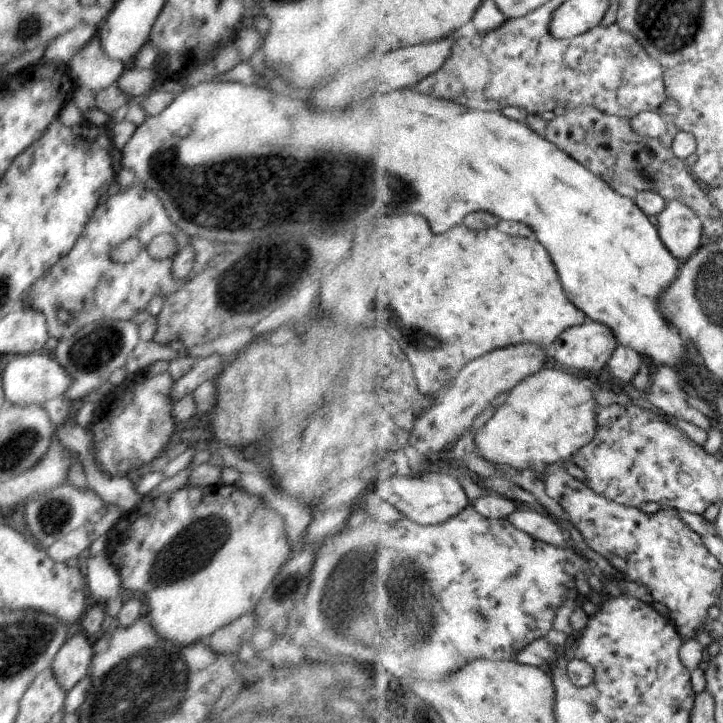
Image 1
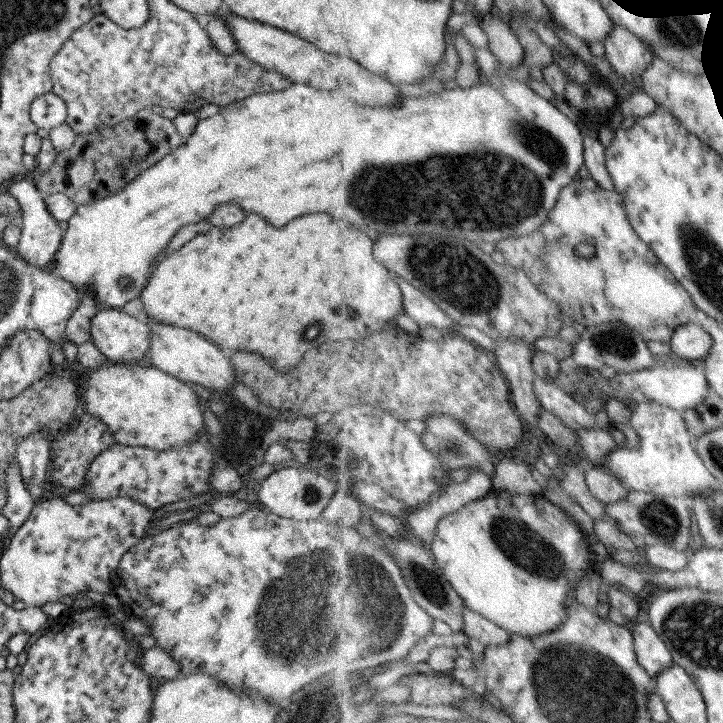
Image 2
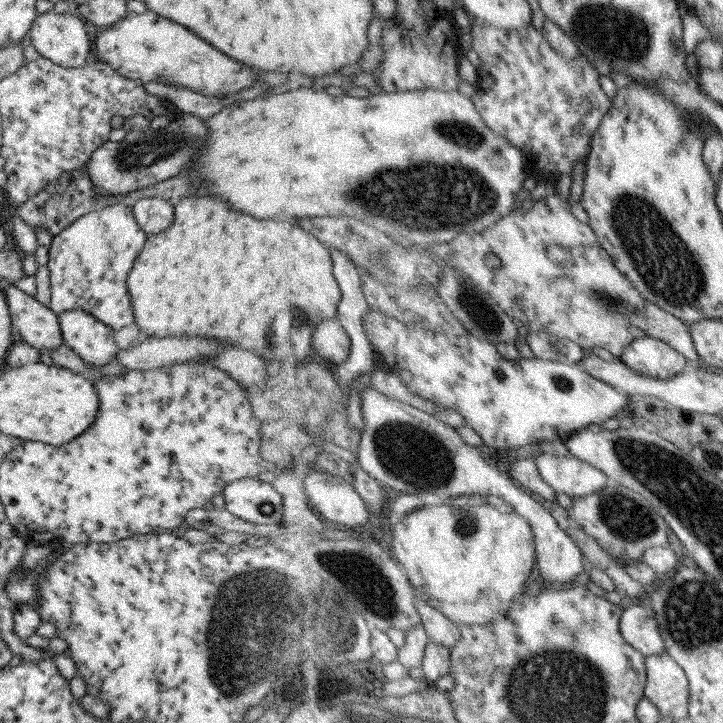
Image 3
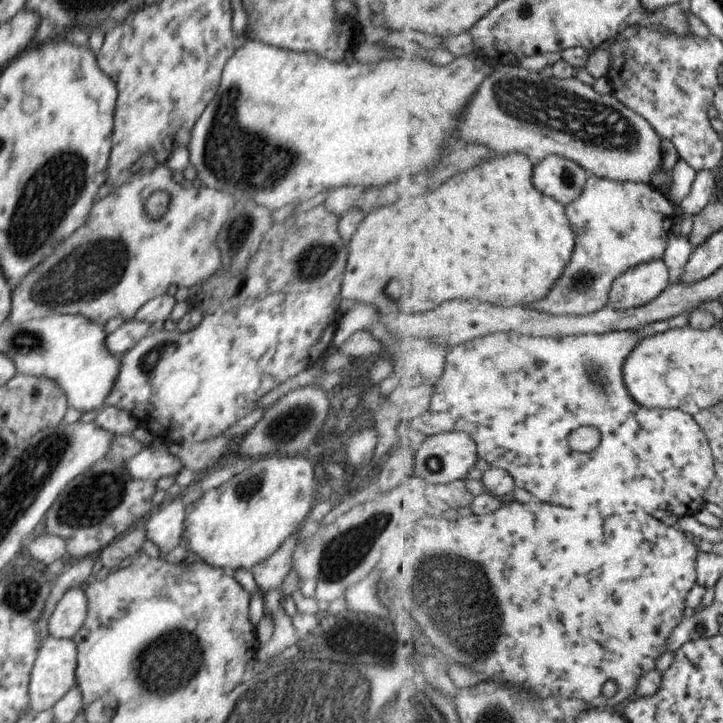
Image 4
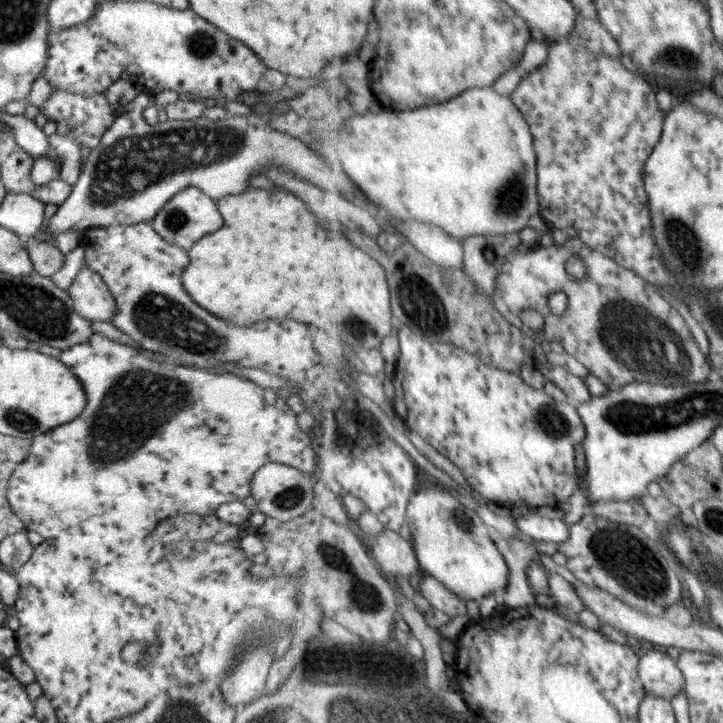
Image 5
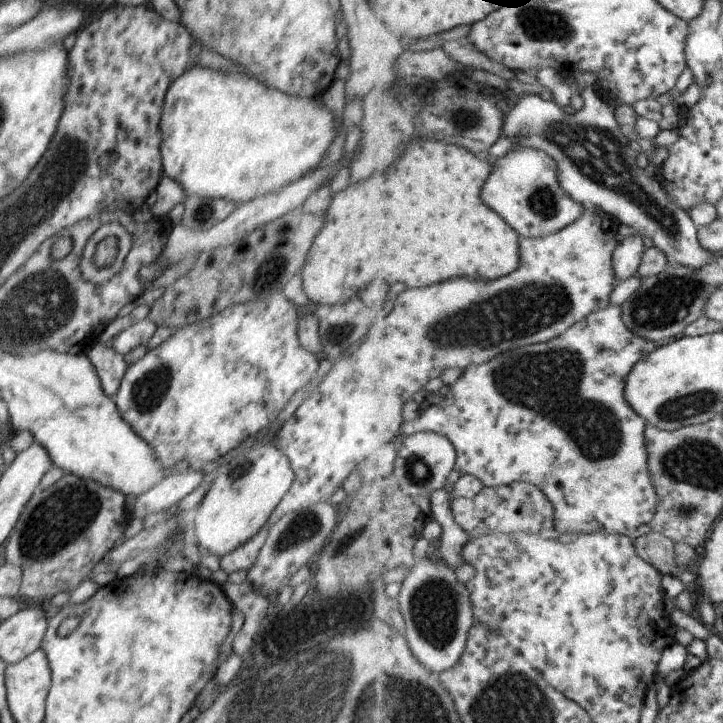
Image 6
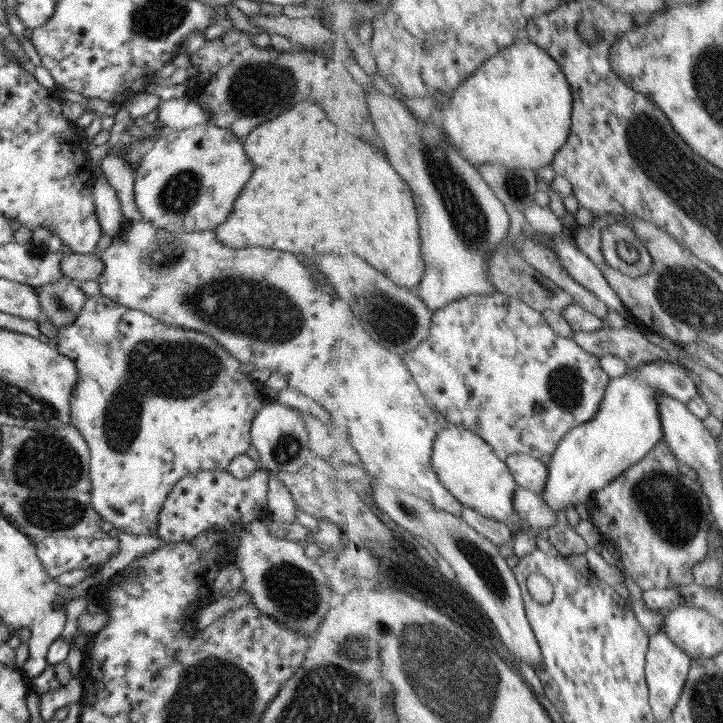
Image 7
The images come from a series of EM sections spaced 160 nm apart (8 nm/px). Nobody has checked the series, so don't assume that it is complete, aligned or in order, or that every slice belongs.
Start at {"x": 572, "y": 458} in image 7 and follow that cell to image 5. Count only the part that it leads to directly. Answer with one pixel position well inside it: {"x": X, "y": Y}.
{"x": 633, "y": 437}

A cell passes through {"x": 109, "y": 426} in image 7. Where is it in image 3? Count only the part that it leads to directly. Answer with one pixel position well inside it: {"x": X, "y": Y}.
{"x": 162, "y": 440}

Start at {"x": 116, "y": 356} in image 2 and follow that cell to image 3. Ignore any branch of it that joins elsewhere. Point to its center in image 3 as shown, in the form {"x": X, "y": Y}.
{"x": 37, "y": 327}

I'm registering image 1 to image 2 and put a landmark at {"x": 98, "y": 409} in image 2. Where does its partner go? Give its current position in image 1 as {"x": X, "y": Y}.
{"x": 624, "y": 409}

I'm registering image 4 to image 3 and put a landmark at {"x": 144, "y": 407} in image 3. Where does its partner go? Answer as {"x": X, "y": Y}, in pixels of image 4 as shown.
{"x": 558, "y": 374}

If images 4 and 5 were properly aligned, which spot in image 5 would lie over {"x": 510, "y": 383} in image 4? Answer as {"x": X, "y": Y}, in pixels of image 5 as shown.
{"x": 226, "y": 420}

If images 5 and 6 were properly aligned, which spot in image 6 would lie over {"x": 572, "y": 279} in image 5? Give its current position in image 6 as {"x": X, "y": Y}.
{"x": 122, "y": 242}

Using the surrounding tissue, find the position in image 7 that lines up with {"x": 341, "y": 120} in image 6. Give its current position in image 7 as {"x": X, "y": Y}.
{"x": 376, "y": 103}

